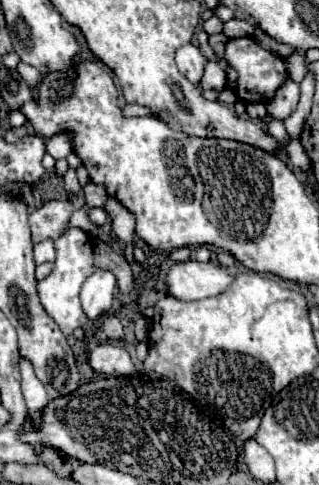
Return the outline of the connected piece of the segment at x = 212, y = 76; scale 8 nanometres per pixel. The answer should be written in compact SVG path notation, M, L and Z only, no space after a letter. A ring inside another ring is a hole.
M208 62L206 64L206 70L204 70L204 76L200 80L200 86L204 90L210 90L210 88L216 88L216 90L222 90L226 84L226 72L216 64L216 62Z

